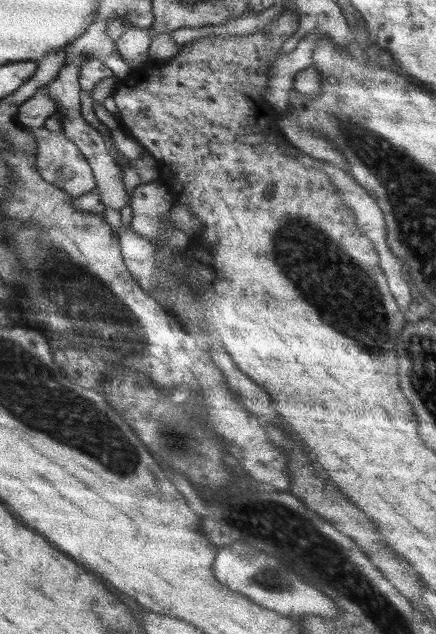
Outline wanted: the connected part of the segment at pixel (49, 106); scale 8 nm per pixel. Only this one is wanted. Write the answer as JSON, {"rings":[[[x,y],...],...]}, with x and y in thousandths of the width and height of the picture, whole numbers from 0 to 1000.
{"rings":[[[103,136],[85,139],[80,148],[71,150],[60,161],[41,170],[41,196],[60,202],[94,202],[103,189],[126,177],[126,161],[117,151],[103,148]]]}

